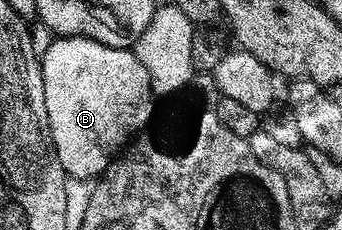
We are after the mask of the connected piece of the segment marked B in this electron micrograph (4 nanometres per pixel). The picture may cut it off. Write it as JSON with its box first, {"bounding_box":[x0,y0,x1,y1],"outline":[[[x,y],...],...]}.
{"bounding_box":[40,35,151,181],"outline":[[[64,35],[51,40],[46,52],[41,52],[40,62],[44,77],[44,105],[48,109],[48,125],[54,147],[58,150],[60,165],[67,176],[90,181],[101,176],[110,166],[116,152],[139,126],[137,123],[142,115],[142,106],[146,103],[146,91],[148,95],[151,88],[150,78],[133,50],[126,47],[109,47],[83,35]]]}

